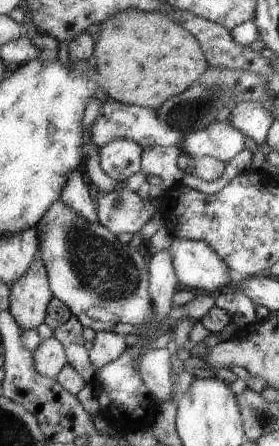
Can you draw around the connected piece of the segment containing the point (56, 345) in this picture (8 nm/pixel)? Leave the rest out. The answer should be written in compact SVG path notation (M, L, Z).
M54 337L42 340L35 352L33 352L35 370L42 376L56 379L61 368L67 363L66 353L63 344Z

